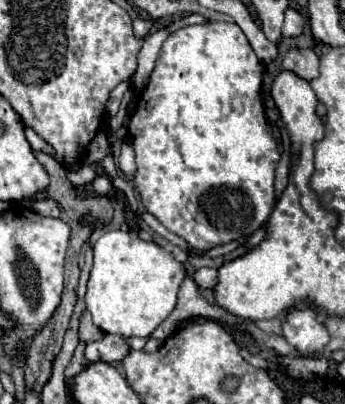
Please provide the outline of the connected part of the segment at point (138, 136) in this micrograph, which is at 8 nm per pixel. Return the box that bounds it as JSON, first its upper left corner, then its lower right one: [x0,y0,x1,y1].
[128,22,280,250]

